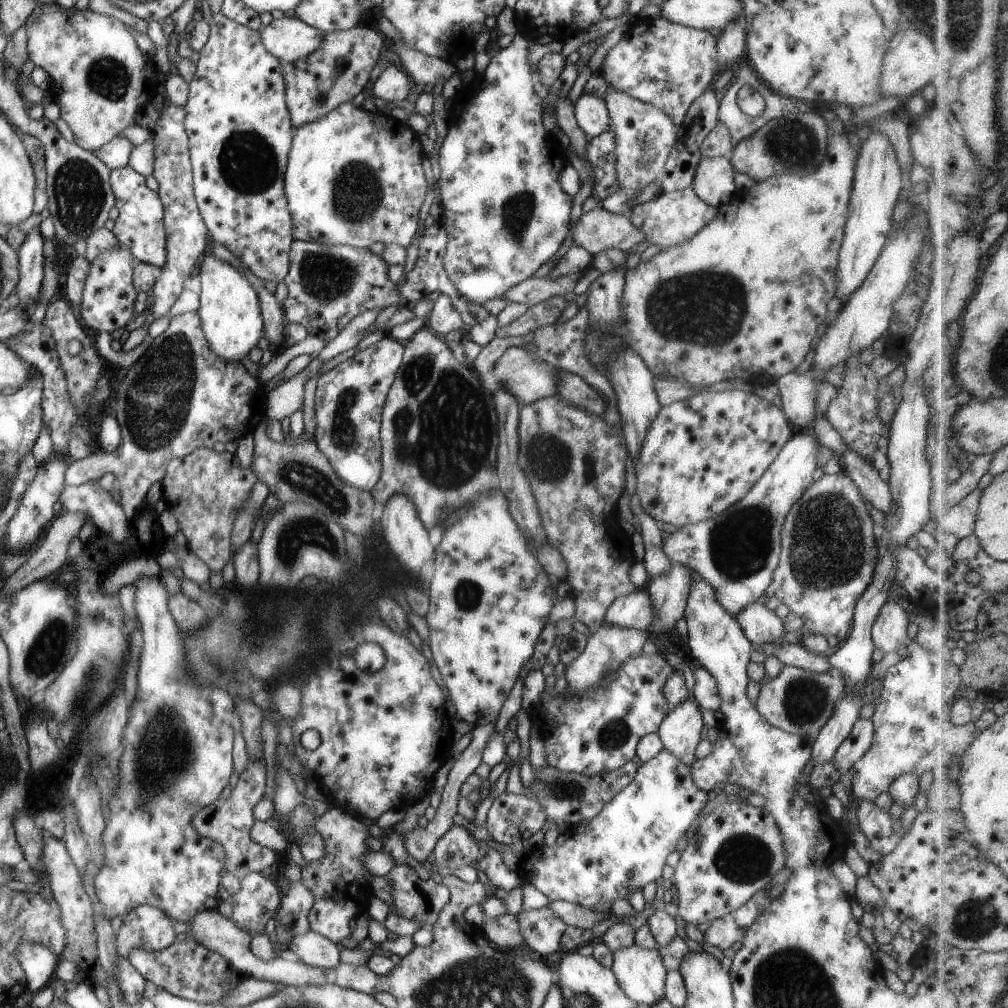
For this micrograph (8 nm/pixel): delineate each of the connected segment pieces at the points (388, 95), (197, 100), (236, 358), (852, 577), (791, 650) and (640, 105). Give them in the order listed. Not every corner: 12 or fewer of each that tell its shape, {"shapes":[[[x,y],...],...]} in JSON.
{"shapes":[[[393,63],[378,76],[372,96],[402,102],[410,92],[403,68]],[[212,14],[184,127],[198,210],[285,281],[282,62]],[[216,256],[198,272],[204,340],[224,362],[258,346],[256,290]],[[844,470],[786,516],[764,599],[844,641],[878,564]],[[784,643],[775,656],[784,665],[824,674],[832,668],[826,656],[801,643]],[[616,88],[605,98],[616,134],[616,190],[626,214],[659,181],[679,127],[664,110]]]}

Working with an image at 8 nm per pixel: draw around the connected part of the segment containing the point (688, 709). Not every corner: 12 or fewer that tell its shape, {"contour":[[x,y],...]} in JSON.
{"contour":[[691,699],[657,731],[678,762],[691,764],[704,722]]}

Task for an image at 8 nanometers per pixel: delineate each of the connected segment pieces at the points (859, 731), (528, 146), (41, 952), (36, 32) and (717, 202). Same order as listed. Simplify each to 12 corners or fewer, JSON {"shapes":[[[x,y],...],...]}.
{"shapes":[[[858,718],[833,757],[840,777],[868,750],[871,719]],[[517,33],[440,147],[442,266],[470,304],[559,250],[573,198]],[[34,941],[20,946],[30,991],[53,979],[59,956]],[[40,4],[29,60],[74,143],[94,151],[152,104],[157,67],[130,30]],[[729,156],[701,158],[694,193],[720,207],[738,192]]]}

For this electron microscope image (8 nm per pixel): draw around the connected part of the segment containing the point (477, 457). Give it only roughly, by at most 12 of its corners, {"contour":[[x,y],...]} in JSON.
{"contour":[[424,327],[381,414],[381,509],[429,531],[496,476],[498,414]]}

